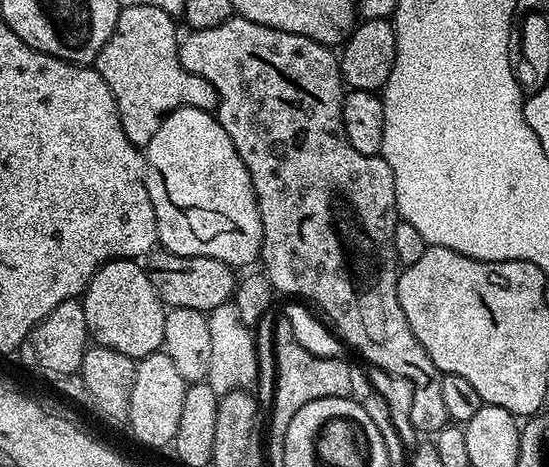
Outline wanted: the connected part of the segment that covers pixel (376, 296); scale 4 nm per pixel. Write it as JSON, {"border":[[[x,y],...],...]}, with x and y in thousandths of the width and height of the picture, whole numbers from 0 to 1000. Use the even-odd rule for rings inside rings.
{"border":[[[421,34],[408,51],[393,51],[393,60],[344,66],[330,84],[324,118],[328,120],[328,137],[337,150],[379,171],[379,180],[386,180],[386,188],[393,188],[397,199],[393,238],[397,263],[404,268],[408,283],[415,283],[437,343],[444,343],[444,360],[452,360],[452,377],[459,385],[459,403],[470,430],[470,452],[477,473],[474,563],[477,561],[479,572],[475,570],[475,576],[492,610],[508,632],[532,630],[525,634],[541,634],[565,651],[574,647],[608,687],[608,694],[605,692],[607,704],[632,734],[638,730],[678,782],[690,784],[703,801],[719,801],[721,807],[749,818],[754,824],[754,837],[747,844],[749,908],[769,927],[769,934],[803,921],[816,904],[801,833],[807,799],[794,788],[794,779],[787,779],[787,762],[780,762],[780,754],[772,754],[765,728],[758,728],[758,719],[736,677],[736,660],[729,660],[729,642],[725,640],[729,563],[721,548],[721,531],[714,522],[714,497],[721,497],[721,480],[729,473],[725,439],[721,437],[721,385],[714,377],[714,360],[694,334],[658,330],[648,325],[648,317],[641,317],[641,308],[634,308],[634,291],[627,283],[627,257],[623,255],[627,178],[623,173],[623,150],[616,141],[617,118],[603,101],[583,94],[561,77],[488,60],[481,51],[466,51],[459,43],[432,34]]]}

